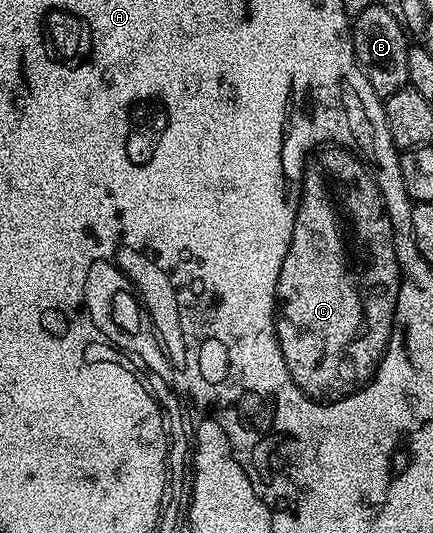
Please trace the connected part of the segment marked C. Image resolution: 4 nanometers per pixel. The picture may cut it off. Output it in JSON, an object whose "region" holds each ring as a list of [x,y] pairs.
{"region":[[[327,145],[308,162],[303,173],[293,237],[289,241],[285,261],[281,261],[281,273],[277,277],[275,336],[279,338],[279,348],[285,357],[289,377],[293,377],[297,389],[301,389],[302,399],[307,399],[311,407],[339,407],[339,403],[347,403],[347,399],[359,399],[359,395],[367,395],[367,391],[375,387],[375,379],[379,379],[383,363],[387,363],[387,351],[395,347],[395,327],[399,327],[399,319],[403,319],[403,283],[407,279],[407,271],[403,271],[403,259],[399,259],[399,227],[394,227],[394,223],[395,215],[391,215],[391,203],[387,203],[387,187],[383,187],[383,183],[377,183],[367,164],[355,152],[348,151],[345,147]]]}

